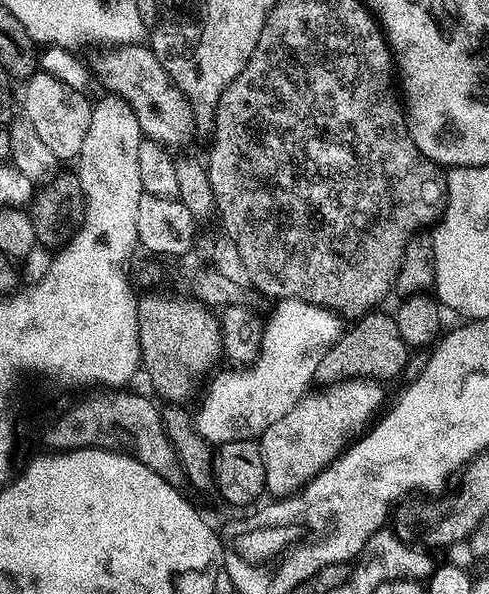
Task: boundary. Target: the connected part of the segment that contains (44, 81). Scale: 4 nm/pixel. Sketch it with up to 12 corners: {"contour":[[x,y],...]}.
{"contour":[[53,75],[26,78],[22,116],[61,159],[78,158],[92,98]]}

